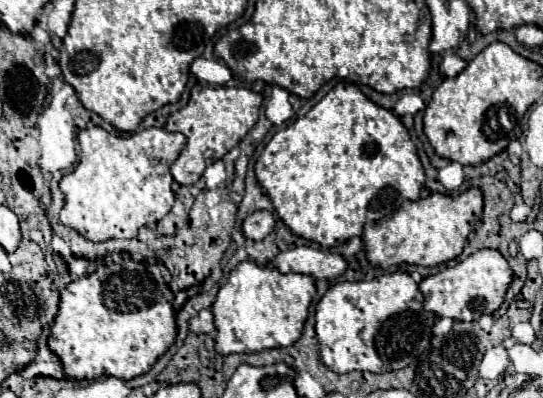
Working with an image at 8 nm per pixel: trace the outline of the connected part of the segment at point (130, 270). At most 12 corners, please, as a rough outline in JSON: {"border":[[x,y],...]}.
{"border":[[104,262],[68,284],[66,378],[130,380],[176,340],[170,274]]}

